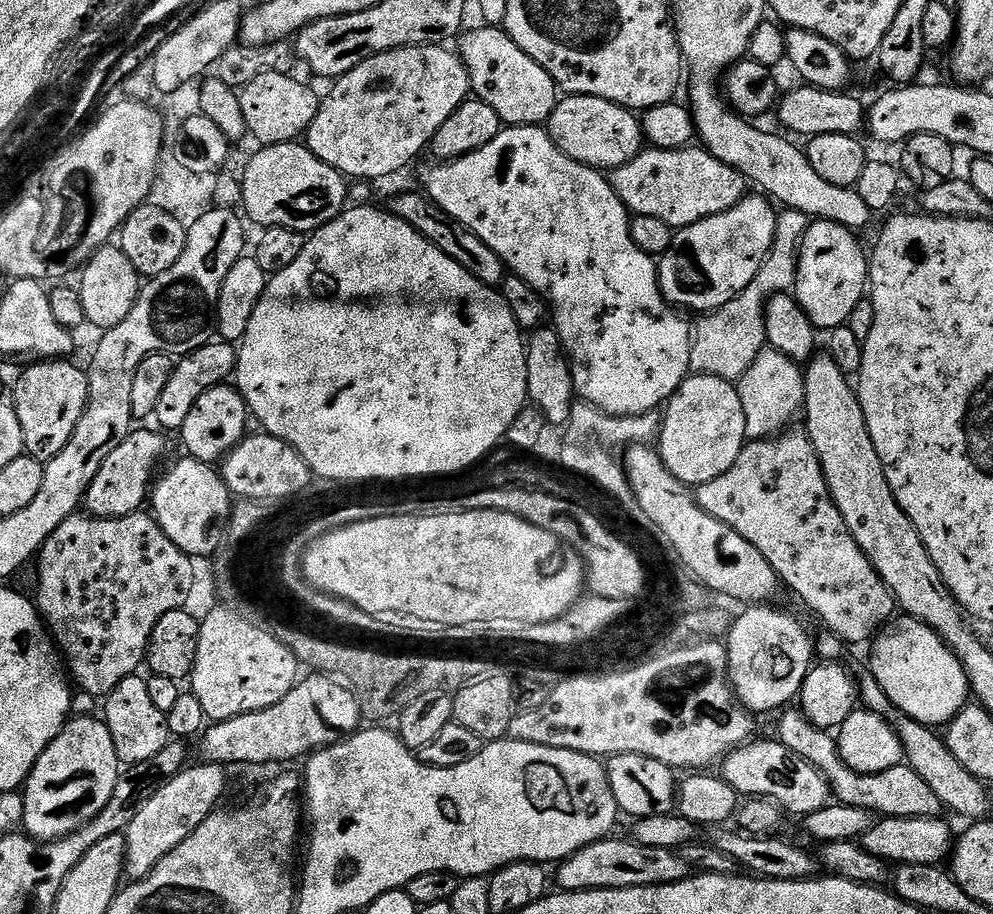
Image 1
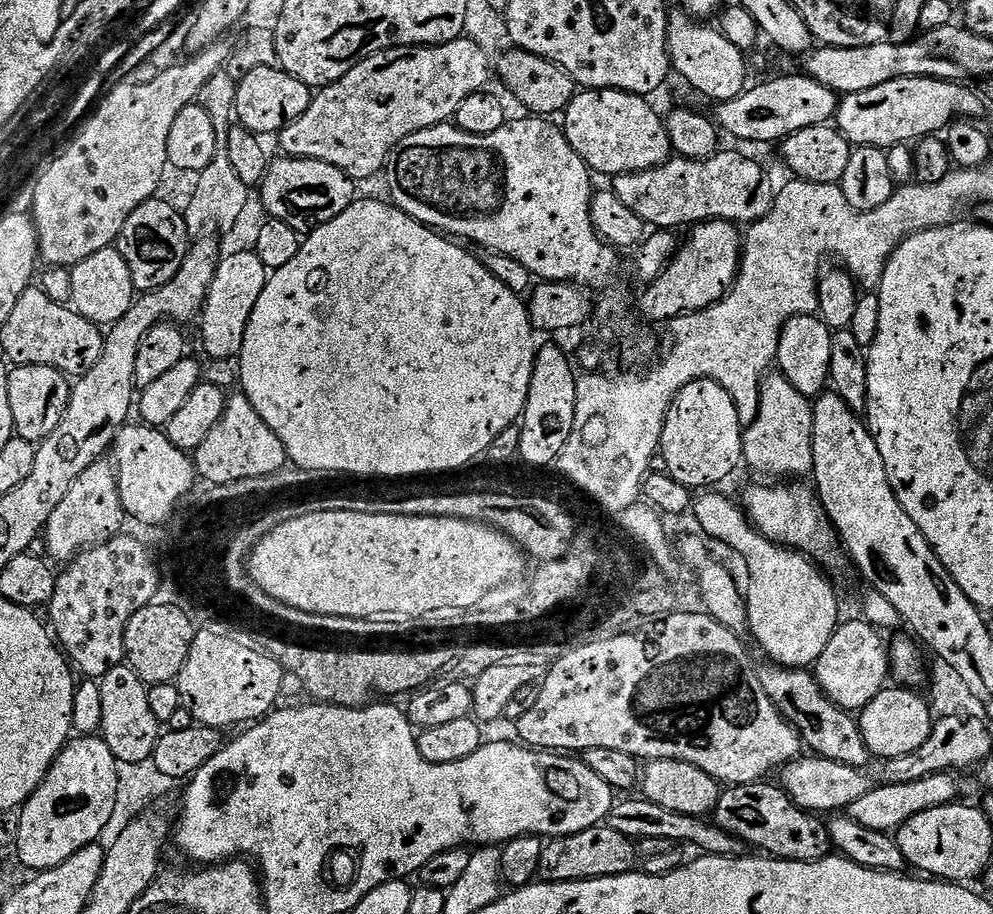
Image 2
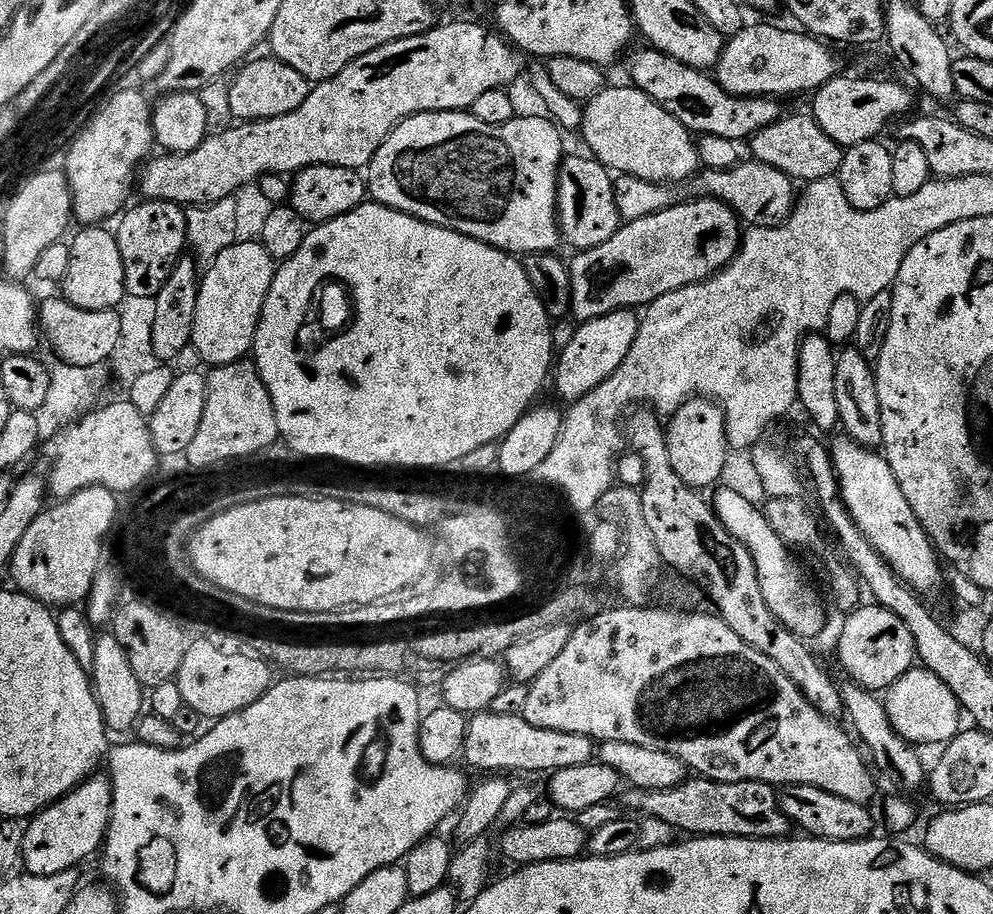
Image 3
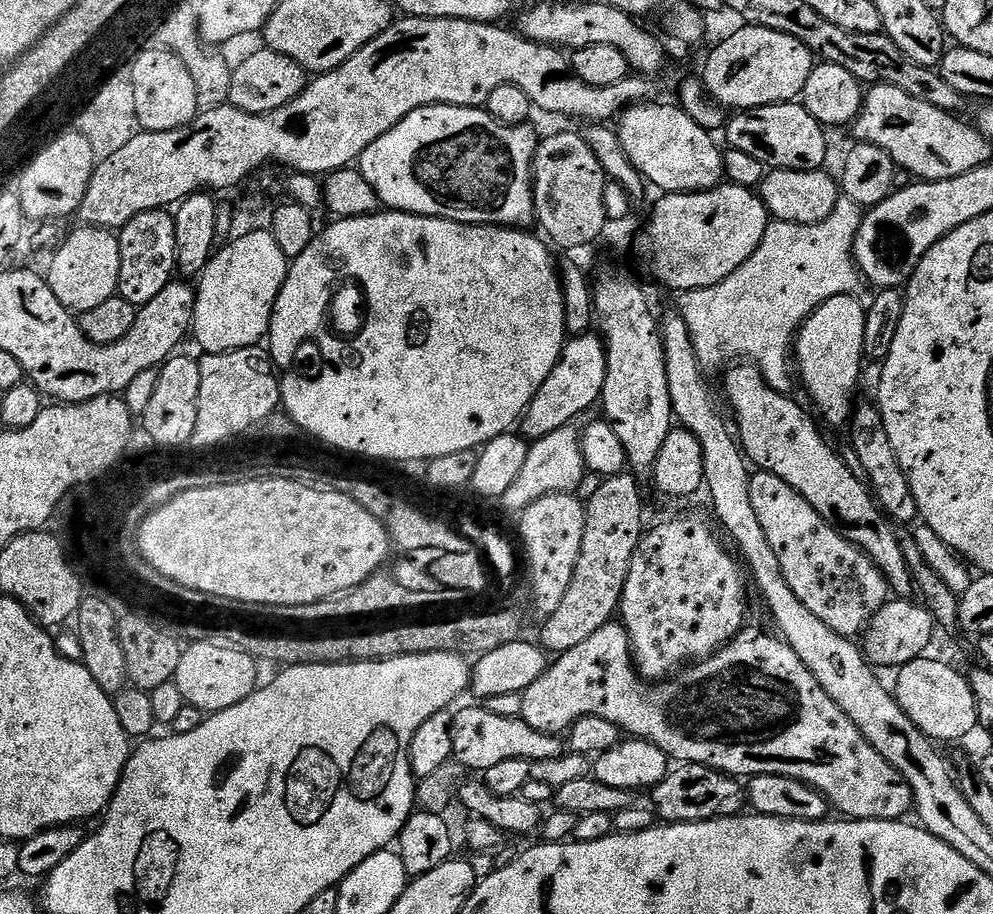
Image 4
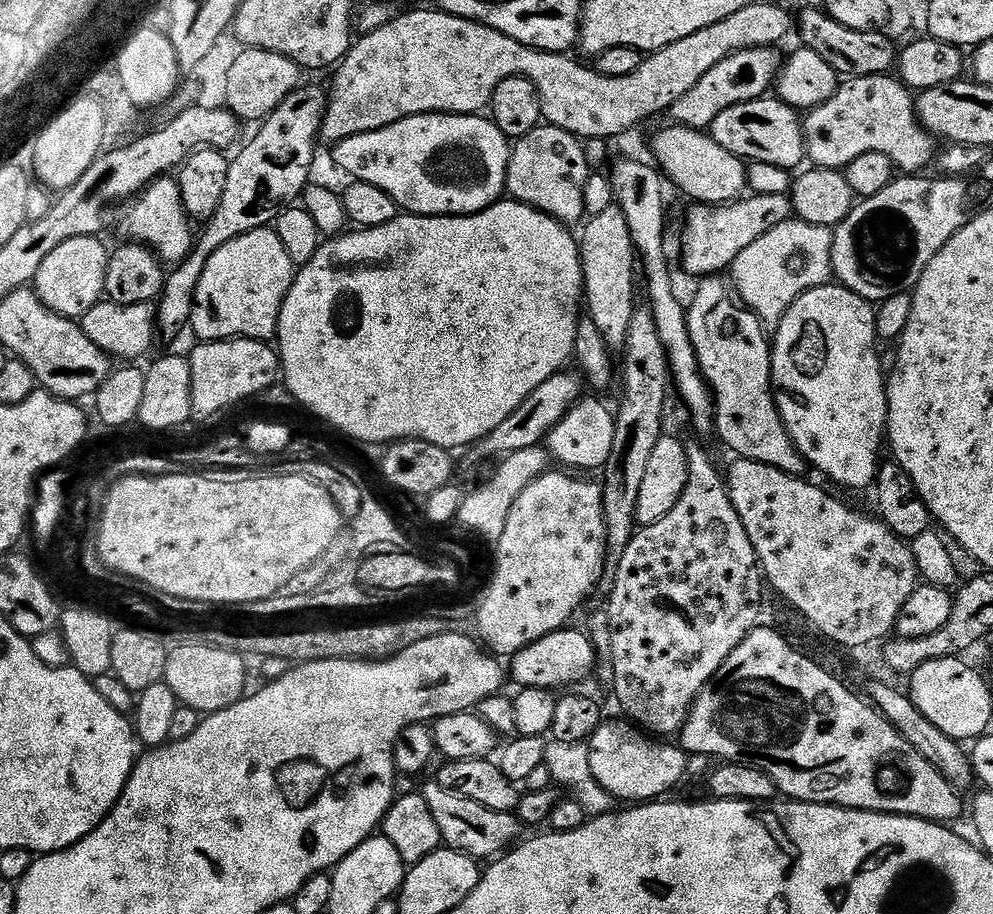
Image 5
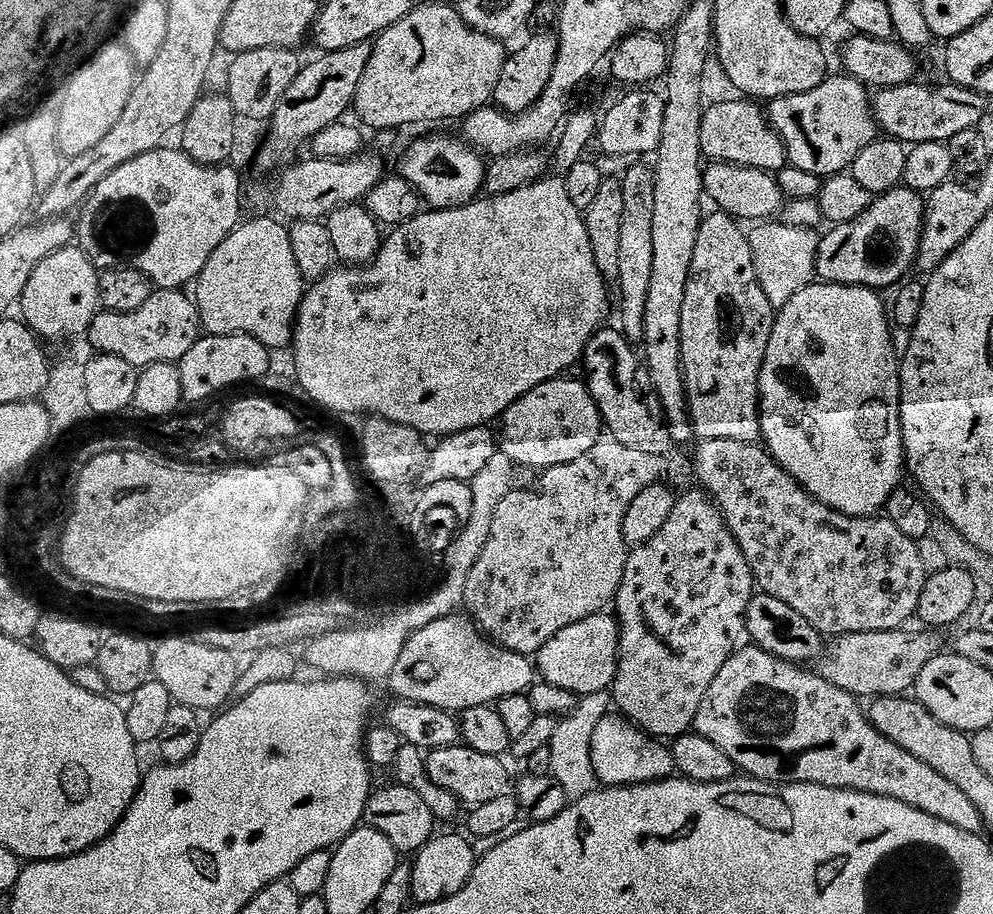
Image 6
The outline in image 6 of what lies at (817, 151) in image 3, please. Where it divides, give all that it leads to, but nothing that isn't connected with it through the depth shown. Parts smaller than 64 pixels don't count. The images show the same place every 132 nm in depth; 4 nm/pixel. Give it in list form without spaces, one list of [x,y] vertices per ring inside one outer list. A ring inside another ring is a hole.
[[[748,98],[736,99],[740,100],[724,100],[713,108],[703,109],[704,117],[700,123],[701,153],[712,162],[740,164],[743,168],[779,173],[788,164],[788,152],[784,149],[782,138],[759,103]]]

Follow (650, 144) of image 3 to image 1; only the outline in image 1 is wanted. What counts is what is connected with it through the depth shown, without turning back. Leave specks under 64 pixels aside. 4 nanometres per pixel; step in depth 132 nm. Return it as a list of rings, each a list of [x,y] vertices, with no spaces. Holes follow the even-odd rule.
[[[565,95],[546,121],[546,131],[567,156],[597,170],[630,162],[646,144],[641,117],[633,109],[593,96]]]

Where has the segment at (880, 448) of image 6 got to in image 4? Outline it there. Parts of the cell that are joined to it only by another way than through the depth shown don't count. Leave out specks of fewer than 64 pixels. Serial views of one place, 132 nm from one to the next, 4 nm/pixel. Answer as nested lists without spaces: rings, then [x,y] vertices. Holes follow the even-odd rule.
[[[835,296],[826,302],[822,302],[822,306],[818,306],[818,310],[814,310],[814,314],[810,314],[810,318],[800,327],[796,333],[794,341],[794,364],[800,367],[800,376],[798,372],[798,380],[804,383],[804,388],[808,391],[808,396],[812,399],[811,407],[824,415],[823,423],[829,424],[832,428],[840,428],[849,423],[852,419],[854,411],[854,399],[852,395],[856,392],[856,383],[860,380],[860,367],[866,364],[864,355],[864,339],[866,338],[866,308],[862,303],[859,304],[856,296]]]

